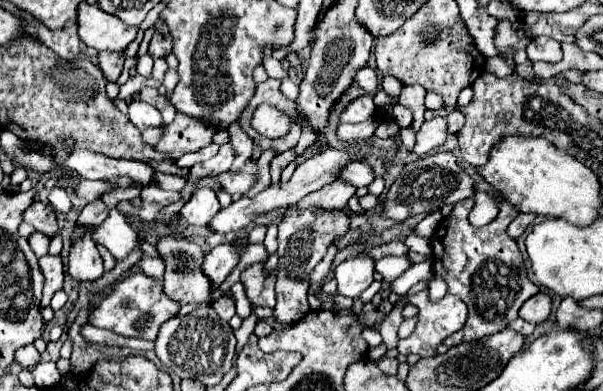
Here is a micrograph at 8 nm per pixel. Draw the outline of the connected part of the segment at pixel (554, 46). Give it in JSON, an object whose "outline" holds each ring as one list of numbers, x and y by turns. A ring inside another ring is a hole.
{"outline":[[534,37,530,39,528,47,526,47,528,59,534,61,560,61,562,59,562,49,560,43,552,37]]}

